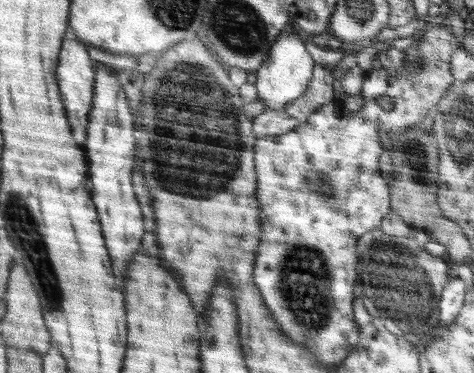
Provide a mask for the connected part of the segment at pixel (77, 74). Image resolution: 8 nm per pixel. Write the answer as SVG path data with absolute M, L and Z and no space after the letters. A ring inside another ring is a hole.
M64 39L61 45L60 61L57 65L57 82L60 84L61 98L64 100L65 111L68 113L70 123L74 123L74 139L84 143L86 127L89 126L89 111L93 109L95 92L94 67L86 53L86 47L76 39Z

